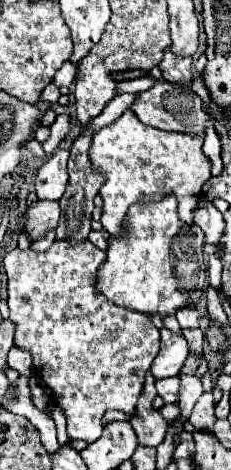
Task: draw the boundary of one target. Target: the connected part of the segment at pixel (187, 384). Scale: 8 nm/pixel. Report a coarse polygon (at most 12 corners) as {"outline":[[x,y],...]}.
{"outline":[[181,373],[181,417],[185,423],[203,393],[195,373]]}

